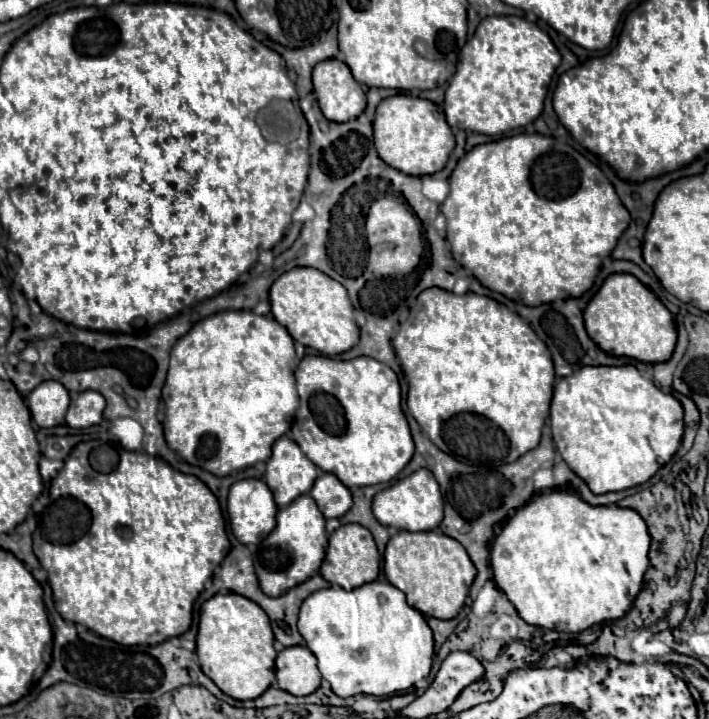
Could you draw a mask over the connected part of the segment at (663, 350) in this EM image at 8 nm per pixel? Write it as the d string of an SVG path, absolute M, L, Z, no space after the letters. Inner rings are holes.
M628 273L610 275L602 283L600 291L592 297L584 311L584 323L594 343L614 357L632 357L642 363L662 363L662 359L670 359L676 347L678 333L672 313L648 287Z

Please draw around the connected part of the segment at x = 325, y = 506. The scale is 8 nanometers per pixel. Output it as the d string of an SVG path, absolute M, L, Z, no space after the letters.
M322 473L310 495L314 497L316 505L320 507L322 515L326 519L334 519L334 517L342 517L350 507L352 507L352 493L348 487L344 487L336 475L330 473Z

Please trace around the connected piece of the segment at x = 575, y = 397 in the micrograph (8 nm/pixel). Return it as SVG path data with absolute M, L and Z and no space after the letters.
M598 365L598 367L582 367L582 369L576 371L574 375L562 377L562 379L556 381L556 385L554 385L554 397L552 397L552 403L550 403L548 422L550 423L550 429L552 429L552 439L554 439L556 447L558 447L558 453L562 455L562 459L568 463L568 467L570 467L580 479L586 479L590 491L594 491L596 495L602 495L602 493L622 491L622 489L630 489L630 487L642 485L642 483L646 483L652 475L656 475L656 471L674 457L674 453L676 453L676 449L678 449L678 445L680 445L680 441L682 441L682 435L684 435L682 415L684 415L682 405L680 405L672 395L668 395L668 393L664 393L660 387L656 387L654 381L648 379L648 377L644 377L636 367L632 367L632 365L602 367L602 365Z

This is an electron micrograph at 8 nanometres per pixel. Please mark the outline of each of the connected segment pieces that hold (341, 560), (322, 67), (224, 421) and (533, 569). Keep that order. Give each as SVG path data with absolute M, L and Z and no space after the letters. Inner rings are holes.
M348 523L348 525L340 525L332 535L330 535L330 543L328 543L328 551L326 551L326 559L320 567L320 575L332 583L332 585L340 585L346 591L356 589L364 583L372 583L376 581L380 573L380 553L378 547L370 535L370 531L362 525L356 523Z
M326 59L314 67L314 93L328 121L344 123L366 109L366 93L354 81L348 65L340 59Z
M222 311L198 321L178 339L170 353L166 385L162 389L165 410L162 425L168 447L190 465L198 465L216 477L226 477L236 469L266 461L272 443L286 435L298 411L294 369L294 341L274 317L252 311Z
M552 491L534 497L508 519L502 533L494 539L490 565L496 585L506 593L520 617L530 625L540 625L560 633L576 633L606 619L622 617L642 589L648 569L650 535L644 519L622 507L592 507L568 491Z

